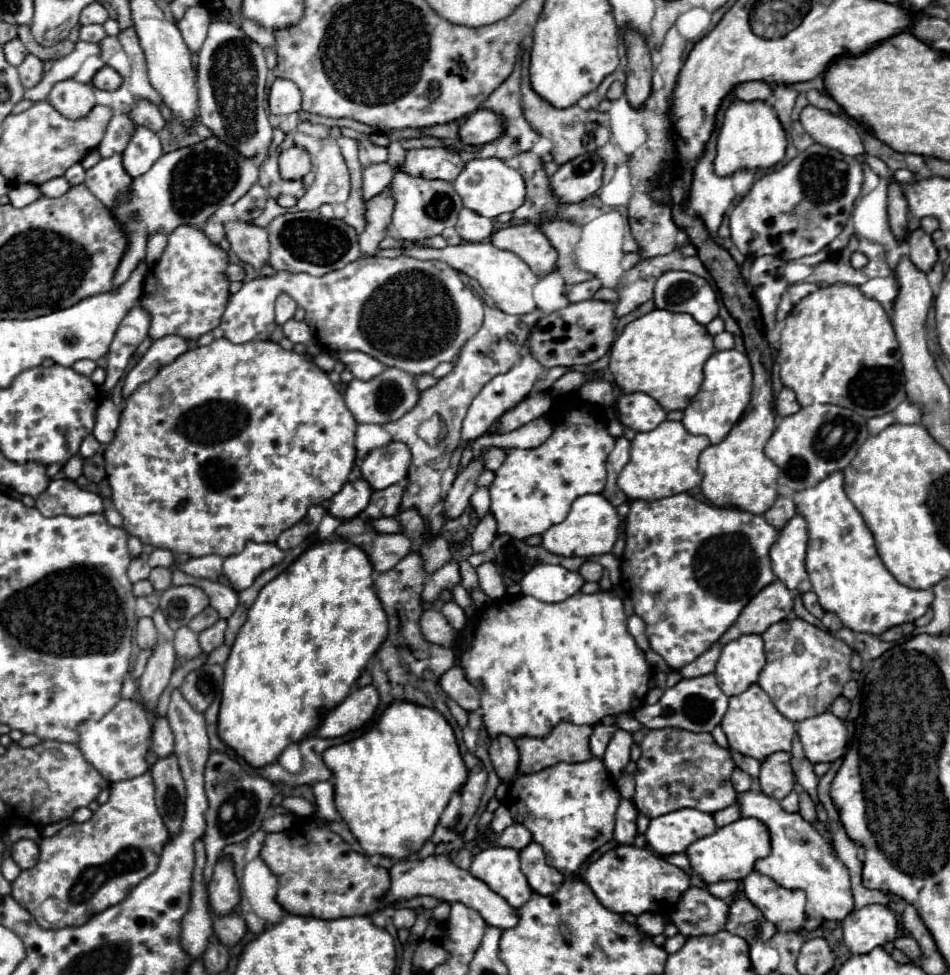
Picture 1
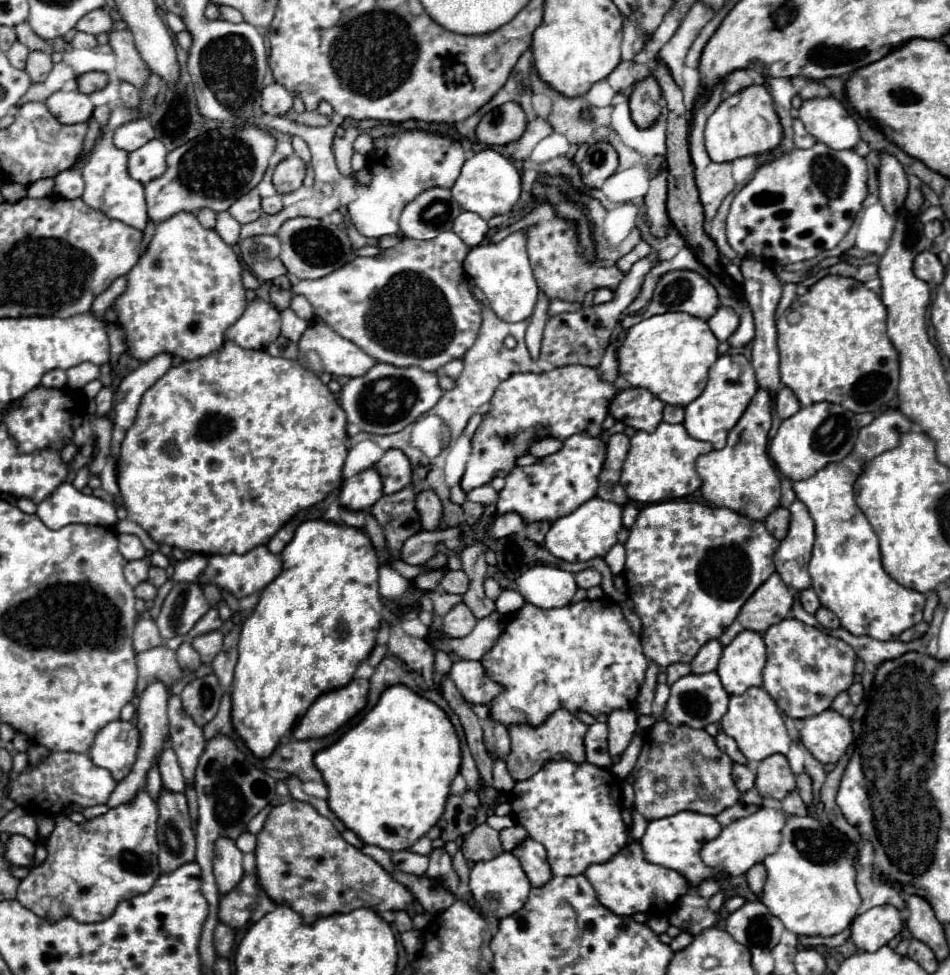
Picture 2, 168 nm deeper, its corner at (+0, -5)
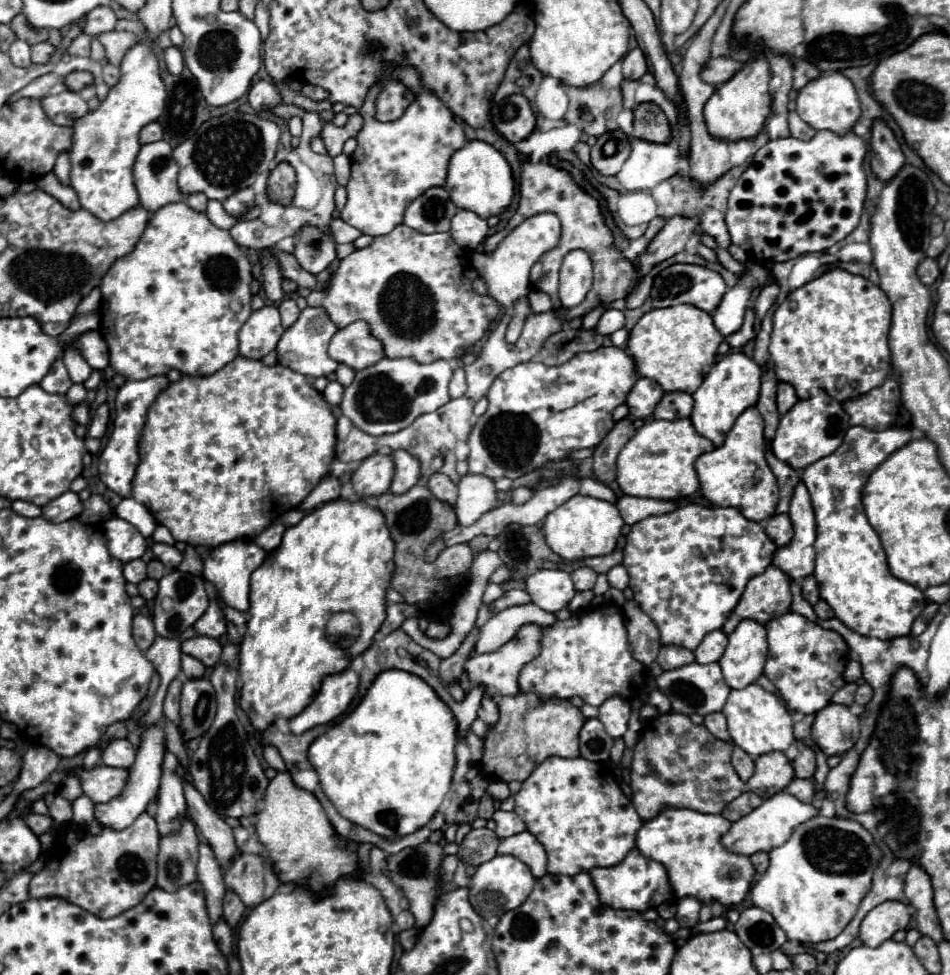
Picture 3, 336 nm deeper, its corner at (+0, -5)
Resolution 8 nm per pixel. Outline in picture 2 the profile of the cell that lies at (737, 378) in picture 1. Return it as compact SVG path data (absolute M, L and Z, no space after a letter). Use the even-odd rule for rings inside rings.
M721 355L709 369L709 381L705 391L685 407L685 429L693 439L709 441L715 449L725 447L727 433L741 419L751 397L757 391L757 379L751 363L743 355Z

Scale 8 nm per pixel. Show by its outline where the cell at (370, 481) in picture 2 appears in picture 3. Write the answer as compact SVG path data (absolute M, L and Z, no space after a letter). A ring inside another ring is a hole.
M375 453L361 461L361 465L357 467L357 471L351 477L351 483L359 497L383 495L389 491L393 473L395 473L393 459L389 455Z

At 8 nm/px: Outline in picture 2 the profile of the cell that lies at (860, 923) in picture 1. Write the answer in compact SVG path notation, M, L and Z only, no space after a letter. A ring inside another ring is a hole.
M881 905L857 915L851 923L851 941L859 951L877 951L903 929L901 911Z

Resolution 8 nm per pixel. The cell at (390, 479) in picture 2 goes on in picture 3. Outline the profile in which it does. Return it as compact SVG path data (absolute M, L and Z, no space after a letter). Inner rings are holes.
M393 451L395 461L395 477L391 483L391 493L405 493L409 491L421 477L421 463L417 457L413 457L409 451Z

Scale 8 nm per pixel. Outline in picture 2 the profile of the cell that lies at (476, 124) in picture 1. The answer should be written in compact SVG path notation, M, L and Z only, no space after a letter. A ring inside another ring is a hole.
M505 103L497 111L487 113L479 125L477 125L477 139L485 145L507 145L511 141L517 141L525 131L525 113L517 103Z

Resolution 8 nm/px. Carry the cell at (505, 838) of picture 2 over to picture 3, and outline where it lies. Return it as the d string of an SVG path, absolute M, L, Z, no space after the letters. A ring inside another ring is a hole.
M497 809L493 813L493 819L497 823L497 829L495 829L497 837L511 837L511 835L517 835L525 829L523 819L519 819L519 815L515 815L515 813L507 813L507 811Z

